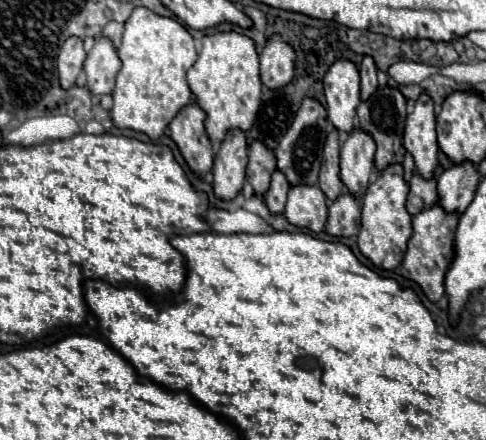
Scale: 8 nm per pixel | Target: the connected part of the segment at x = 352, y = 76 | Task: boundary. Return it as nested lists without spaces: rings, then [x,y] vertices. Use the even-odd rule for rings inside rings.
[[[336,60],[324,76],[328,118],[338,130],[352,132],[356,106],[360,104],[360,74],[354,62]]]

